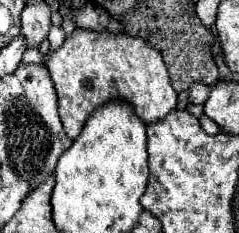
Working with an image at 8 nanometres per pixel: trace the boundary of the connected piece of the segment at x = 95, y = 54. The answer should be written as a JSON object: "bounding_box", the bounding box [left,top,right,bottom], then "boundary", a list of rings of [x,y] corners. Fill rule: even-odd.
{"bounding_box":[45,28,177,140],"boundary":[[[75,28],[75,32],[65,38],[63,46],[51,52],[45,66],[59,96],[63,128],[71,140],[79,136],[89,114],[103,102],[111,102],[111,98],[125,98],[125,102],[133,104],[145,124],[163,120],[177,106],[177,92],[171,88],[159,50],[129,34]]]}

